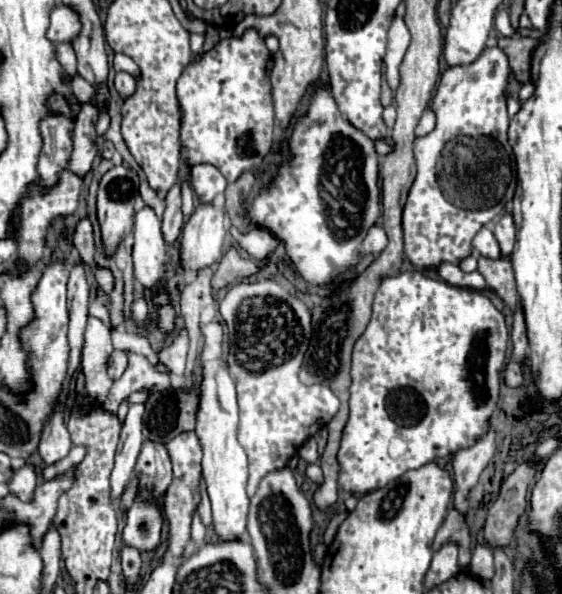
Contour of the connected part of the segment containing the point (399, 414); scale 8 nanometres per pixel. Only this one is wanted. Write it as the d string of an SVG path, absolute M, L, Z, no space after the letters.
M406 271L382 281L372 319L354 345L350 419L344 427L338 451L340 479L344 491L364 495L386 487L404 471L420 469L430 461L450 457L464 447L472 447L492 413L500 393L500 371L506 363L508 329L502 311L476 289L454 287L440 279L430 279L420 271Z

